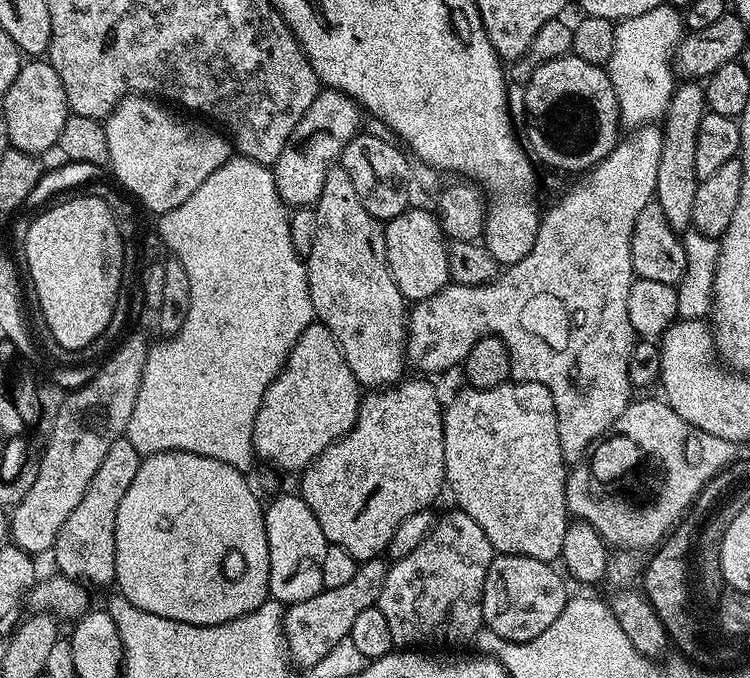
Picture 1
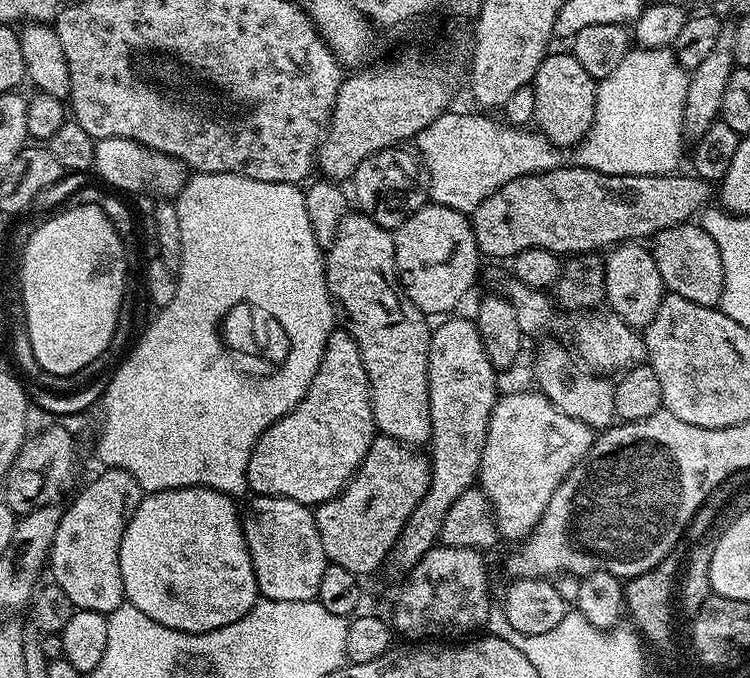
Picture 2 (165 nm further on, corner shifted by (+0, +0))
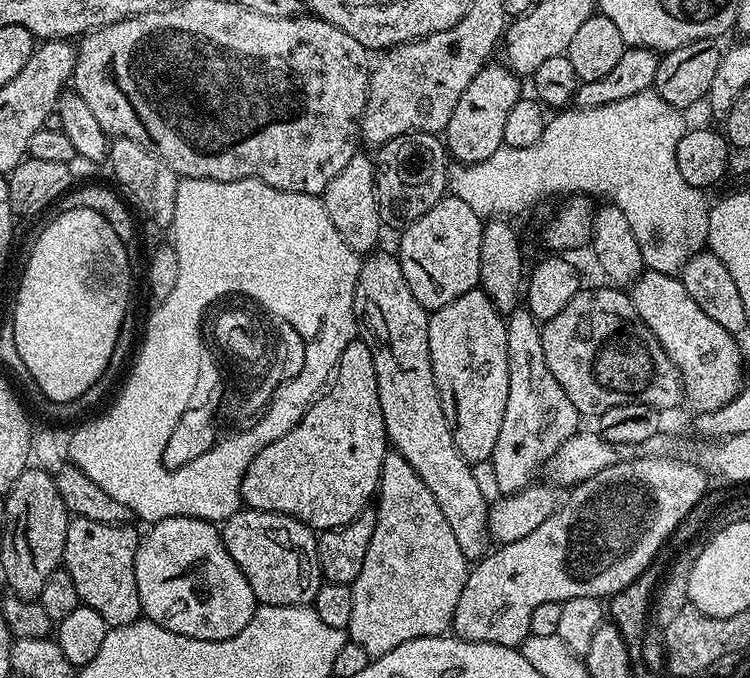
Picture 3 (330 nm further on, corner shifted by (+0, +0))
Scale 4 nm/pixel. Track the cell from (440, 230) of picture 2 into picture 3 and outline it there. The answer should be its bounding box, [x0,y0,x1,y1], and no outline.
[398,194,484,310]

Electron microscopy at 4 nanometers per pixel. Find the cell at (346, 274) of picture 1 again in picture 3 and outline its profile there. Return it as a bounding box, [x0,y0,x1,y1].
[354,252,490,562]

